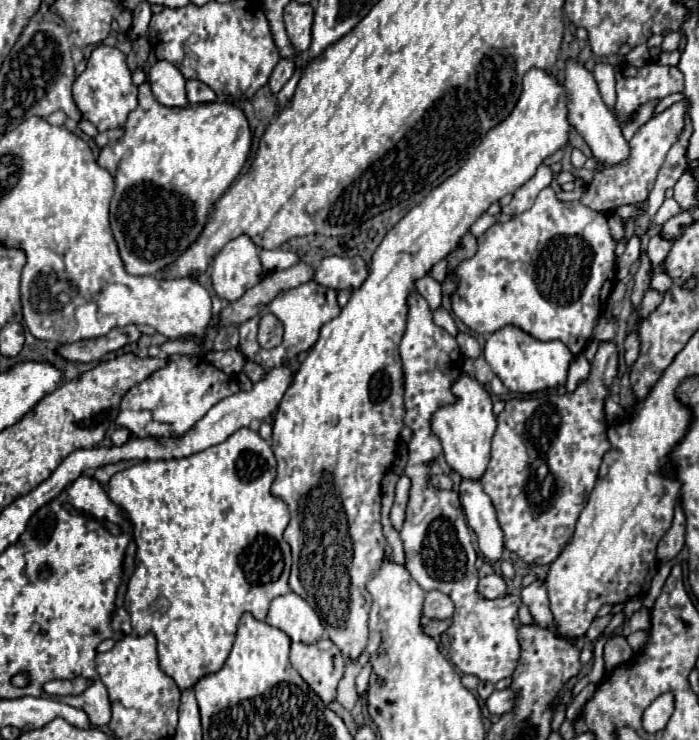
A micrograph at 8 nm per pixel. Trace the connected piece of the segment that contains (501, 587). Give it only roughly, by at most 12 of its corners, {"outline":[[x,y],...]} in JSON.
{"outline":[[499,574],[479,580],[479,594],[493,600],[505,594],[507,582]]}

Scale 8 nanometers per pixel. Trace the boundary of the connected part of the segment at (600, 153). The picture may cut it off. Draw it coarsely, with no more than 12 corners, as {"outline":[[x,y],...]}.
{"outline":[[565,60],[569,122],[601,164],[629,156],[593,74]]}

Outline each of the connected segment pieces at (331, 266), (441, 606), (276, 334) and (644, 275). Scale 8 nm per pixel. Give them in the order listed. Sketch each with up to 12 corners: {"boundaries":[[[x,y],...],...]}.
{"boundaries":[[[361,256],[323,258],[315,282],[355,290],[365,282]],[[439,592],[425,594],[423,614],[435,620],[453,616],[453,600]],[[265,314],[259,322],[259,344],[275,348],[283,340],[283,324]],[[641,262],[635,272],[631,302],[639,308],[643,292],[649,286],[651,264]]]}

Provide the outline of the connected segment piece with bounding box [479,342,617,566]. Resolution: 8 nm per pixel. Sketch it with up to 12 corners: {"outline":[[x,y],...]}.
{"outline":[[617,348],[507,400],[479,482],[505,548],[555,562],[609,450]]}

